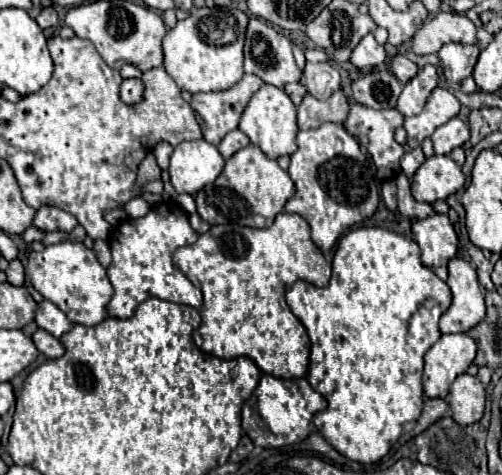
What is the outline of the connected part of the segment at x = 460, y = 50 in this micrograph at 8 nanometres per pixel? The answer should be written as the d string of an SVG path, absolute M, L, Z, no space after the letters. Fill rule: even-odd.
M446 43L440 51L440 63L442 63L442 73L446 81L450 83L460 83L462 79L472 75L472 69L476 65L480 47L478 45L460 45L460 43Z

